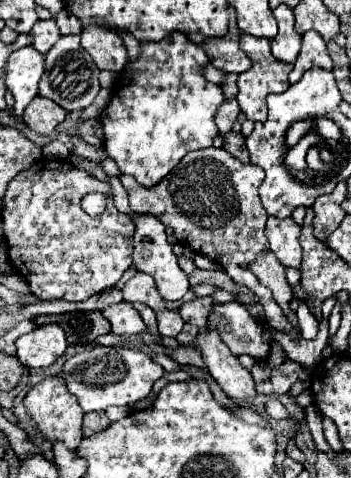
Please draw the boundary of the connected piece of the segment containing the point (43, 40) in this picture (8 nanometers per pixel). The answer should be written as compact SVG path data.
M40 19L34 23L34 29L32 29L32 35L34 35L34 41L32 45L40 51L40 53L46 53L54 47L54 43L62 37L60 35L60 29L56 25L56 19Z

